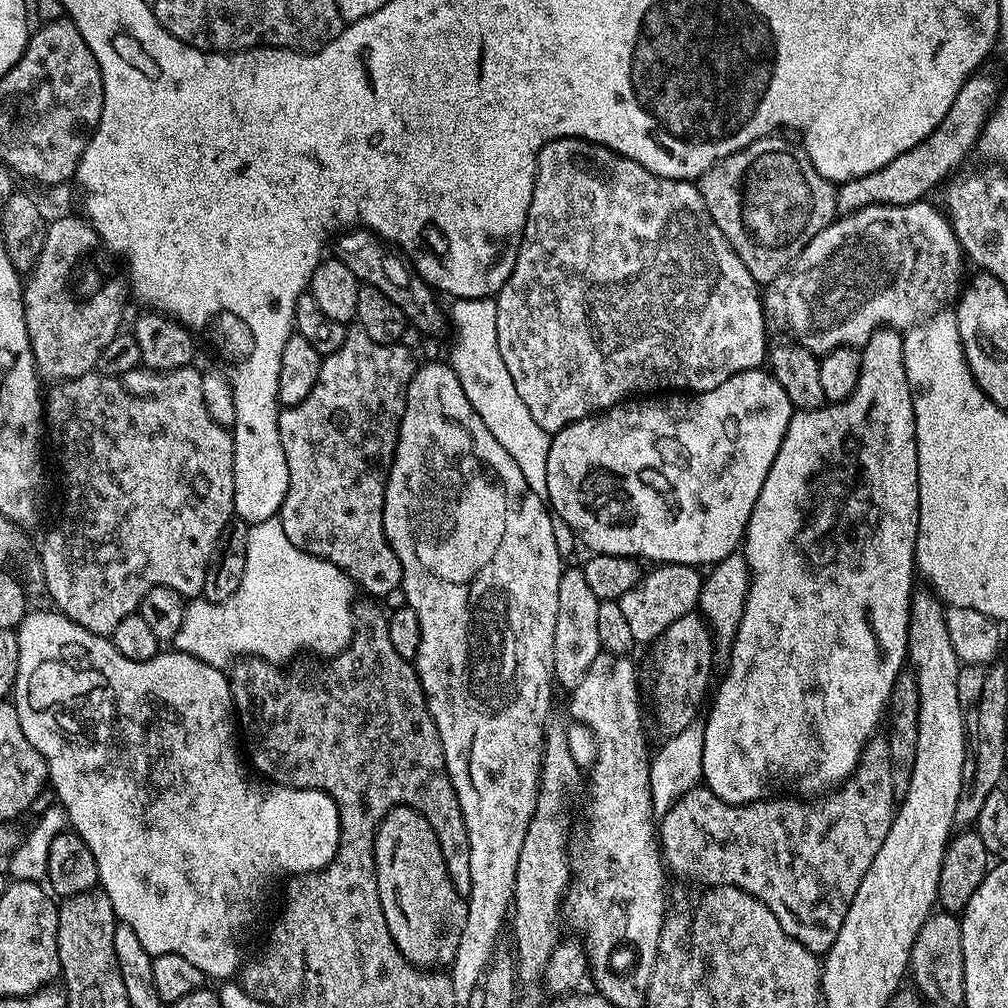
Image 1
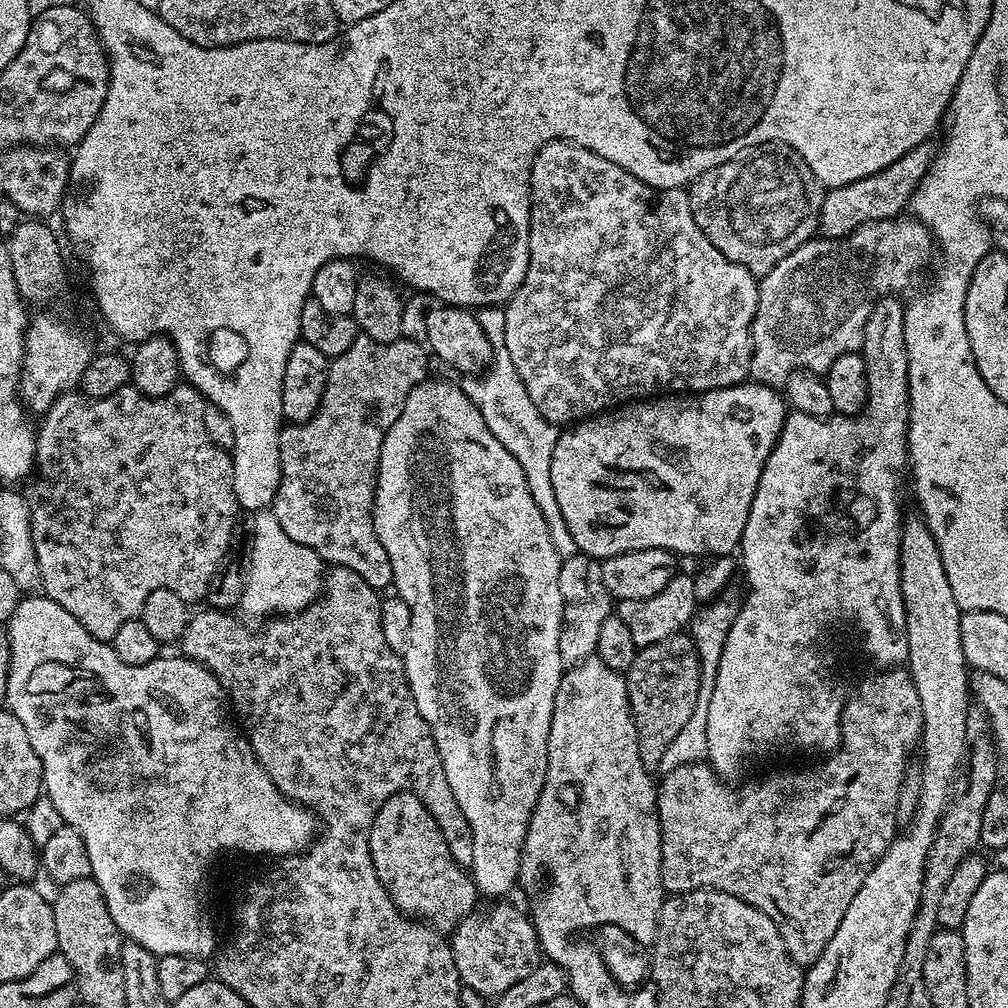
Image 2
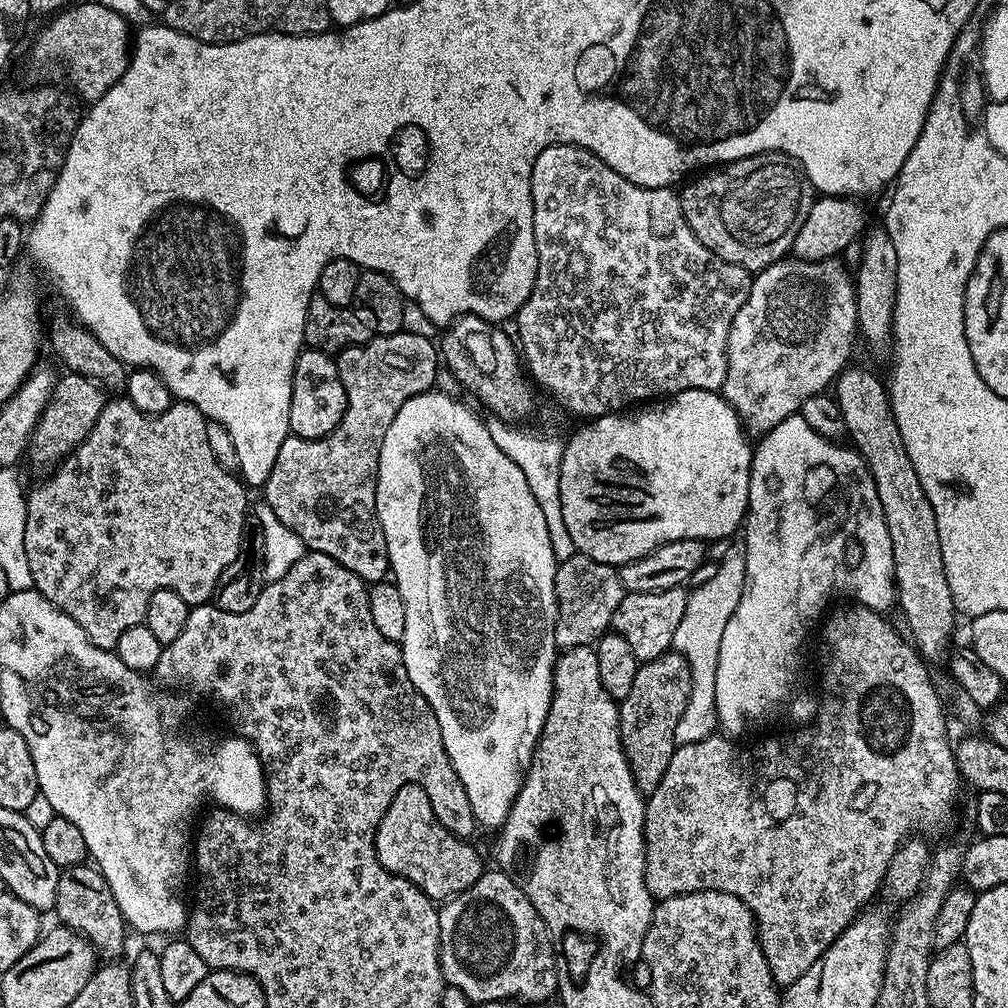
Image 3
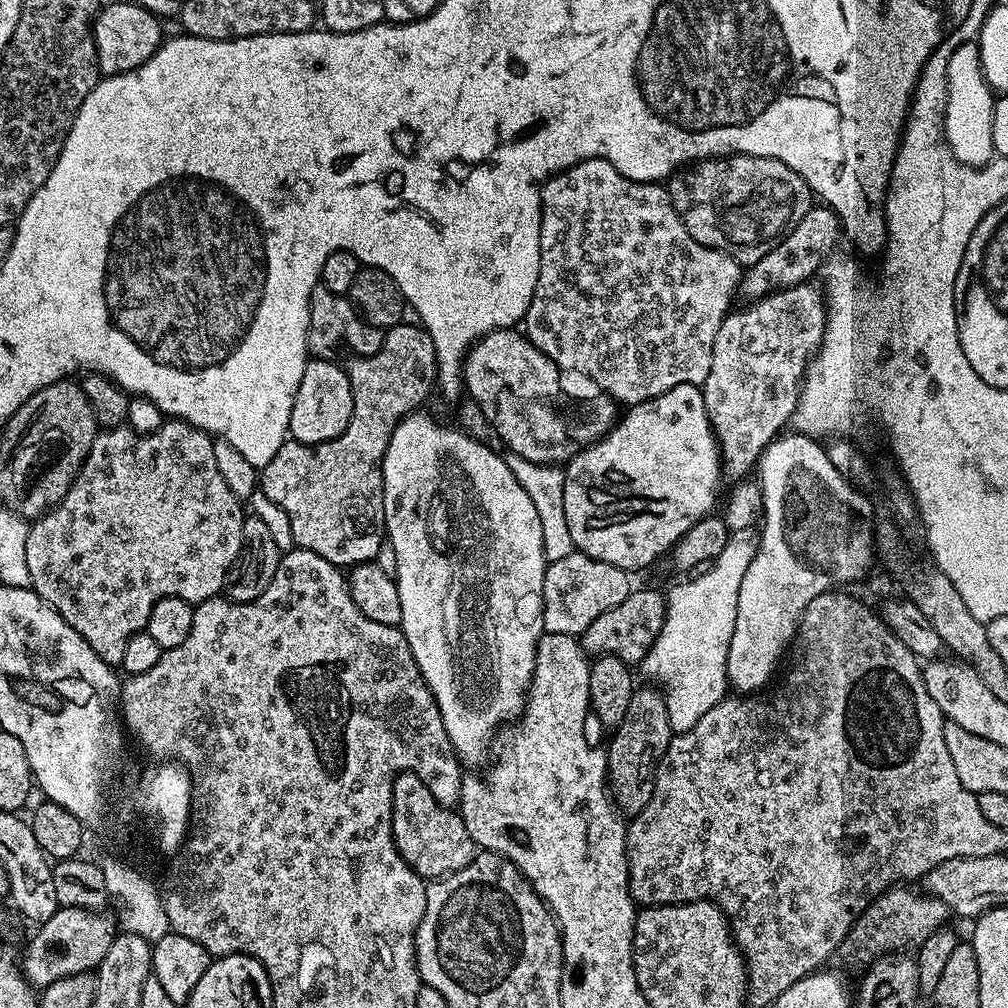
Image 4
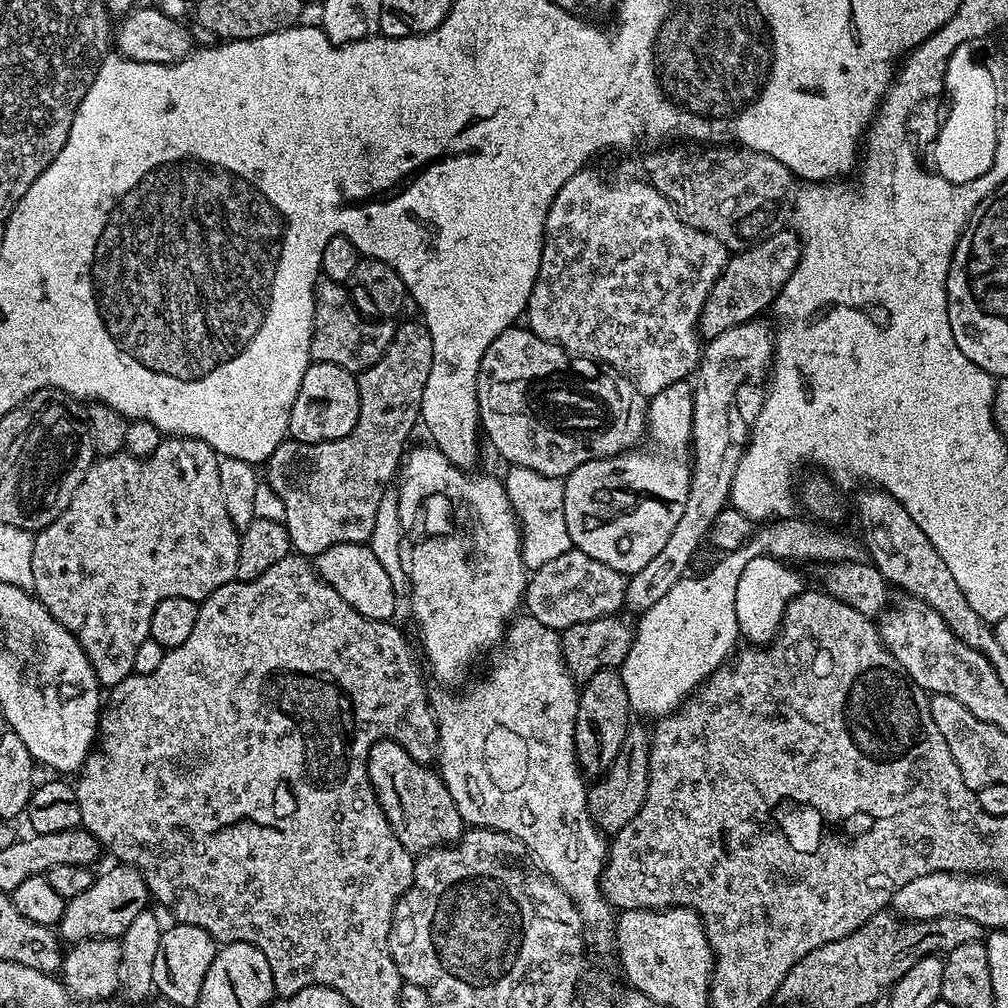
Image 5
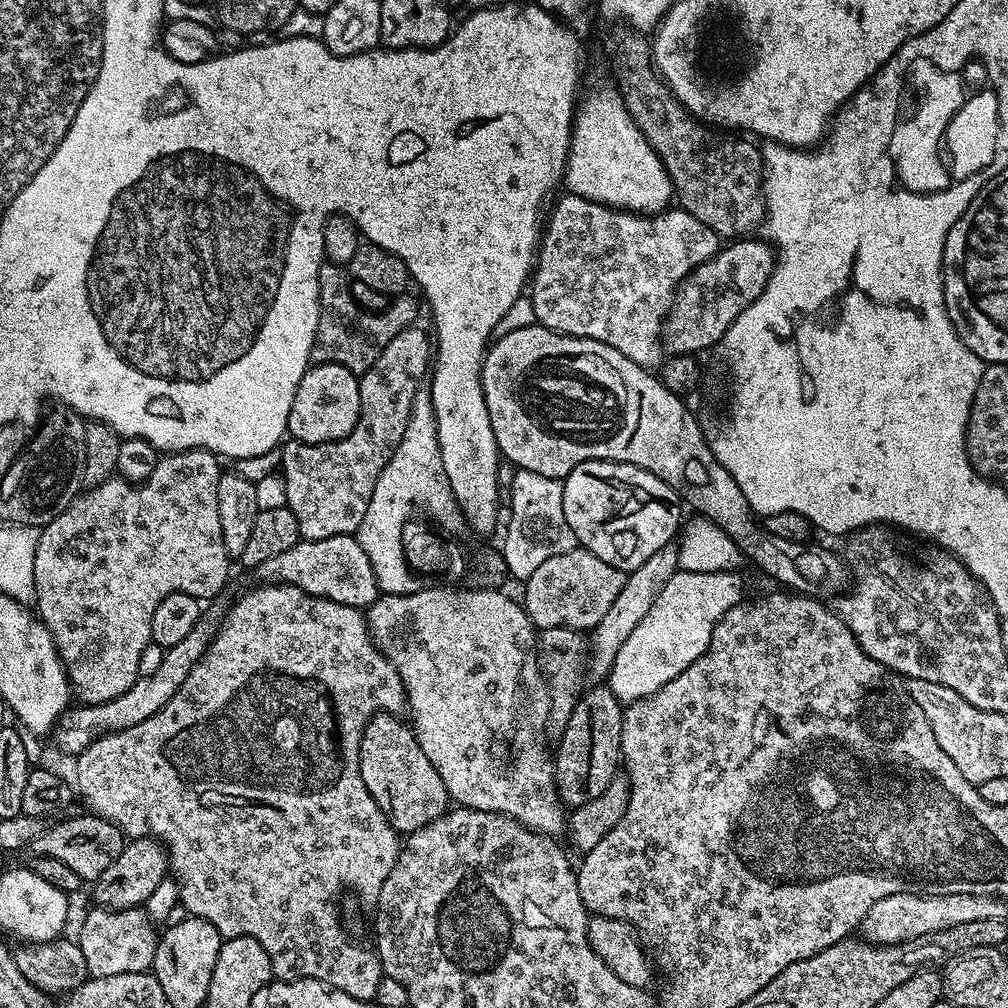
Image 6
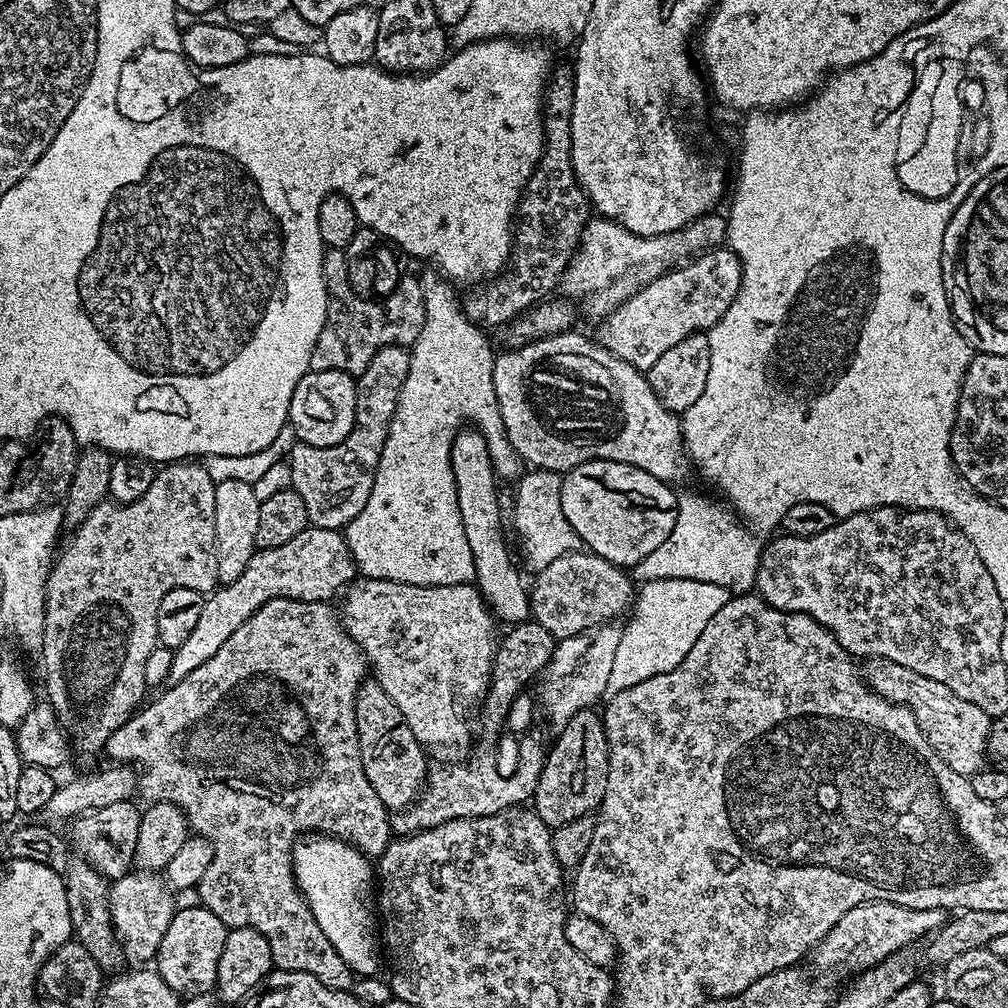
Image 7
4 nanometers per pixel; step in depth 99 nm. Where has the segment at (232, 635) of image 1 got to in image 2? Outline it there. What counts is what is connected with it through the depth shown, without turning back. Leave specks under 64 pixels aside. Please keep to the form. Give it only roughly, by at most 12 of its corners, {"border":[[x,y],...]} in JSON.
{"border":[[270,510],[251,520],[238,605],[268,618],[321,595],[325,561]]}

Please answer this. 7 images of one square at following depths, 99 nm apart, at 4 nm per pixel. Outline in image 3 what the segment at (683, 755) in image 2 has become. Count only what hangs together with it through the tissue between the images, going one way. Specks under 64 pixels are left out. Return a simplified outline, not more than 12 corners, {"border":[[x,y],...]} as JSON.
{"border":[[744,545],[689,591],[672,648],[692,671],[677,745],[718,728],[714,678],[726,622],[738,610]]}

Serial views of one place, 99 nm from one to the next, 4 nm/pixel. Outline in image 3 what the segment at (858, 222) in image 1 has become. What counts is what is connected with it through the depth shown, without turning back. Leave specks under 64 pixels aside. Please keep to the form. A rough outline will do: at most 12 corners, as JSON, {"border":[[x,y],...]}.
{"border":[[840,258],[752,276],[722,395],[753,437],[849,363]]}

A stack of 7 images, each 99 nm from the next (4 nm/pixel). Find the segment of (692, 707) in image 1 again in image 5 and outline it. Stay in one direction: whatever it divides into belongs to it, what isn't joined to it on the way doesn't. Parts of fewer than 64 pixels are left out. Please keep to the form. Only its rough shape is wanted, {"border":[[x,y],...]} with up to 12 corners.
{"border":[[633,723],[588,813],[615,834],[642,810],[650,778],[650,732]]}

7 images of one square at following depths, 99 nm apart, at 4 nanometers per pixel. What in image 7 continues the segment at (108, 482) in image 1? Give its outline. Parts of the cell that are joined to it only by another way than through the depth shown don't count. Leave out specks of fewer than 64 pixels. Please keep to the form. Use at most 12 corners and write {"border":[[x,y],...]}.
{"border":[[205,465],[71,533],[44,688],[88,752],[145,699],[158,605],[220,584]]}

